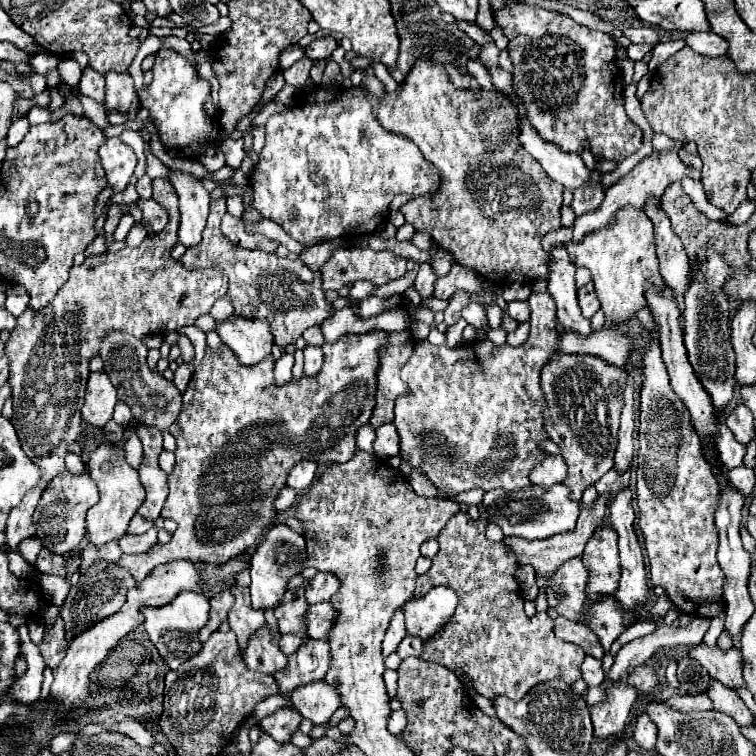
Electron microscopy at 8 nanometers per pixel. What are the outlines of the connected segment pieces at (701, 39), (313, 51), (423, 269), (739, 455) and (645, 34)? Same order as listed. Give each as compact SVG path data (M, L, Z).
M692 32L686 36L688 46L702 56L728 56L728 44L714 32Z
M324 36L324 38L318 38L318 40L312 40L306 48L306 56L310 60L318 60L318 58L328 58L332 56L332 52L336 50L336 40L334 36Z
M420 264L418 276L416 276L416 282L414 282L414 288L420 292L422 298L432 296L434 282L436 282L436 272L432 270L432 266L430 264Z
M726 424L720 426L720 436L716 440L716 446L718 446L718 456L720 456L722 464L726 466L726 470L742 466L746 448L734 440L734 436Z
M626 28L624 36L632 42L646 42L646 44L658 44L658 34L654 28Z

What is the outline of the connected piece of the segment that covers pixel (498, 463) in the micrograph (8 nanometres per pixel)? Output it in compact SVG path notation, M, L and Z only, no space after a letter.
M548 292L532 294L528 302L532 306L532 326L530 338L522 346L512 348L504 344L498 348L486 340L450 350L446 346L432 346L430 342L420 340L410 362L402 368L402 380L406 380L412 392L410 396L400 396L394 410L394 424L400 434L400 454L412 468L420 468L440 492L460 494L472 488L482 488L486 492L492 488L526 488L530 486L530 470L546 458L538 448L538 444L546 440L546 432L542 428L542 408L546 408L546 400L540 392L538 380L542 366L558 350L556 312L554 300L550 300Z

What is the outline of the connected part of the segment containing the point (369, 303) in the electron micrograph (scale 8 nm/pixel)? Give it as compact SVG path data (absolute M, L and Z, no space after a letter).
M364 298L360 300L360 310L358 310L358 316L360 318L370 318L370 316L376 316L380 312L384 312L384 298Z

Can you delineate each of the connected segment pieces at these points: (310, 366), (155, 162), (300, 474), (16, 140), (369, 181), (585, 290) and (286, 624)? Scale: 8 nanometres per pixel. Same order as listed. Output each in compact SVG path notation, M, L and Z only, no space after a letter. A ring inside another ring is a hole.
M306 346L304 348L304 374L306 376L316 376L322 368L324 362L324 352L318 346Z
M146 148L146 158L148 158L146 174L148 174L150 178L158 178L158 176L164 176L164 178L166 178L166 166L164 166L156 156L152 156L152 152L148 152L148 148Z
M304 460L304 462L298 462L298 466L296 468L292 468L290 470L290 474L288 474L288 486L290 488L294 488L298 494L302 494L310 484L312 484L312 480L314 480L314 476L316 476L316 464L312 462L312 460Z
M16 118L14 122L12 122L12 126L10 126L10 132L8 132L8 138L6 138L6 146L8 148L12 148L12 146L18 146L22 140L24 140L24 136L26 136L26 128L28 128L30 124L26 122L26 118Z
M310 88L308 92L302 94L304 98L288 108L286 112L280 112L280 114L274 114L268 122L266 122L266 144L262 148L262 152L258 154L258 164L254 166L252 174L250 174L250 186L254 190L254 208L268 220L274 220L276 224L280 224L284 228L284 232L288 232L294 240L302 242L302 244L316 244L320 240L334 240L346 232L356 232L360 236L370 236L374 234L382 222L386 220L386 212L388 212L388 206L392 202L392 198L396 194L412 194L412 196L422 196L422 194L432 194L438 190L438 184L440 184L440 174L438 174L438 168L434 168L434 164L430 164L420 148L408 140L406 136L400 136L400 134L394 134L394 132L386 132L378 120L376 120L376 114L372 110L372 104L370 100L366 98L364 90L356 88L356 90L336 90L336 88ZM298 208L298 218L292 218L290 212Z
M592 282L584 284L582 288L578 288L578 304L580 304L580 310L582 310L584 318L592 318L600 310L600 302L596 298Z
M304 588L288 590L282 598L282 602L278 604L278 608L274 610L280 632L294 632L294 634L300 634L302 638L306 638L306 634L302 632L302 612L306 612L306 608L308 606L306 606Z

